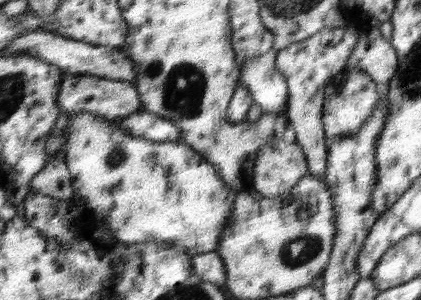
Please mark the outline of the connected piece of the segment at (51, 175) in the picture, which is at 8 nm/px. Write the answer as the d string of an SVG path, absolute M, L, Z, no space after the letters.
M57 152L57 155L47 159L43 170L31 180L29 194L39 192L47 196L57 197L57 200L71 199L74 192L70 177L66 161Z

